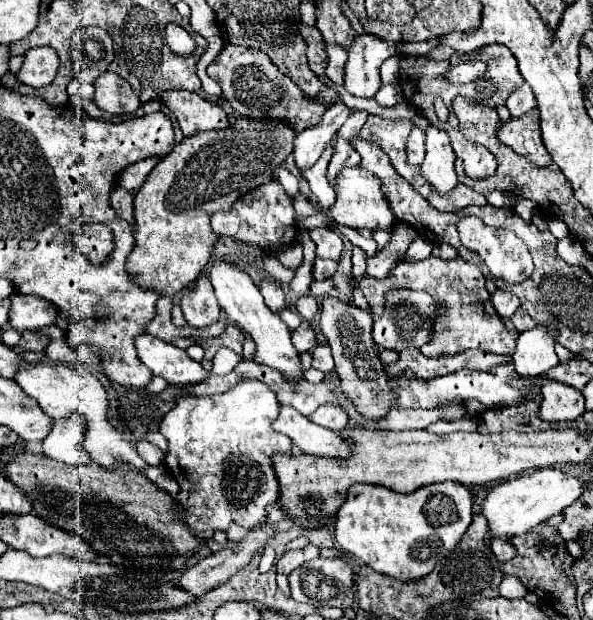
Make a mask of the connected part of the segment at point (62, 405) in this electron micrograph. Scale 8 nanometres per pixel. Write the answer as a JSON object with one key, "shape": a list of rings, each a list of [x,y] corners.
{"shape":[[[28,364],[26,368],[18,372],[16,382],[30,398],[34,398],[40,404],[42,412],[48,414],[50,418],[68,418],[74,412],[84,416],[86,420],[84,448],[90,454],[92,462],[98,464],[100,468],[114,470],[122,464],[136,466],[136,468],[144,466],[144,460],[138,456],[134,444],[124,434],[120,434],[114,426],[110,426],[106,388],[86,368],[82,366],[72,368],[64,364],[58,364],[58,366],[56,364]]]}

